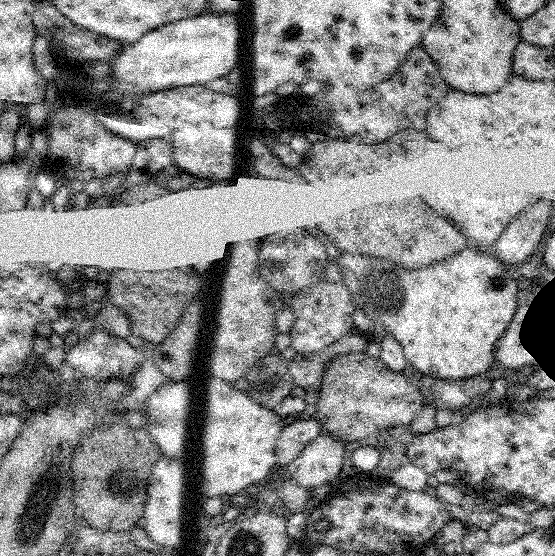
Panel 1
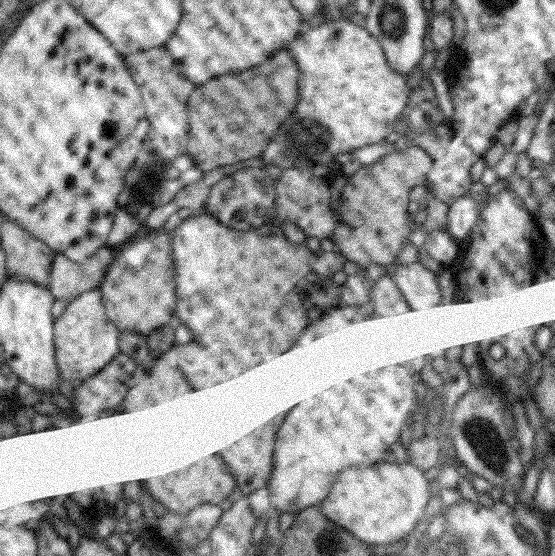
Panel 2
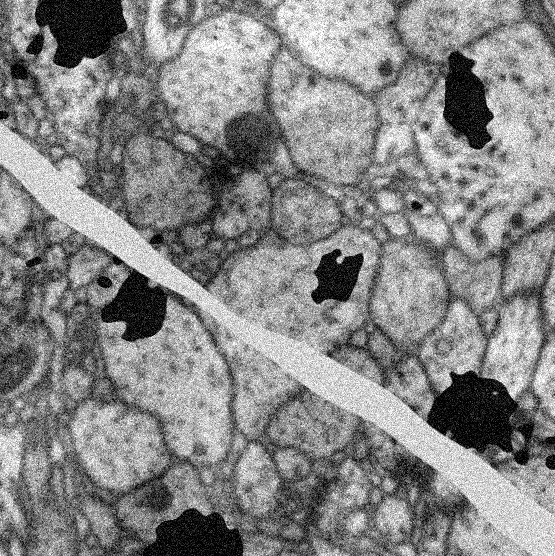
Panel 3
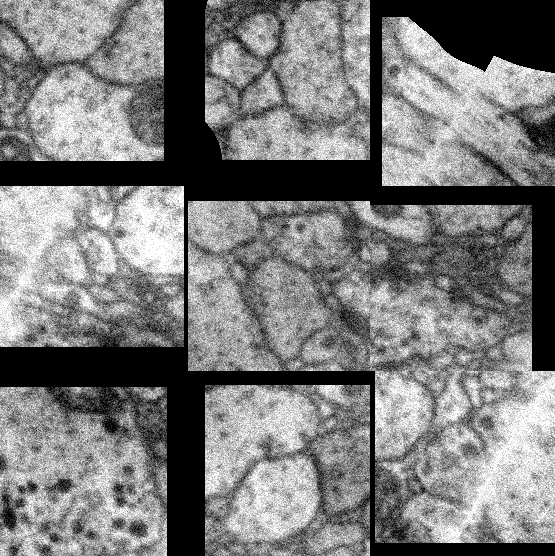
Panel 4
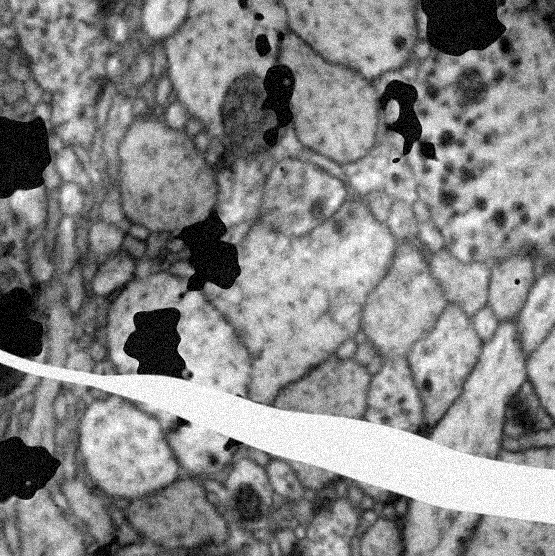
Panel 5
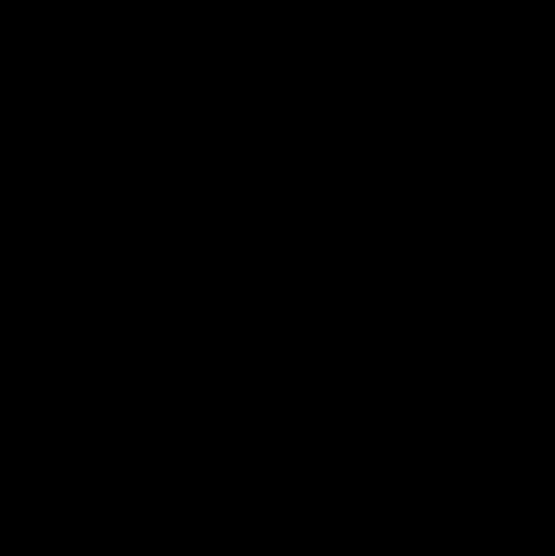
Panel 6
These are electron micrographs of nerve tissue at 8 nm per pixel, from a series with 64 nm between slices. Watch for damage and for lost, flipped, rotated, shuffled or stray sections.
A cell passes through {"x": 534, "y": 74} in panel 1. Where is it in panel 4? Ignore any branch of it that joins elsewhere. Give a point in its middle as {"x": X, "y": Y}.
{"x": 266, "y": 93}

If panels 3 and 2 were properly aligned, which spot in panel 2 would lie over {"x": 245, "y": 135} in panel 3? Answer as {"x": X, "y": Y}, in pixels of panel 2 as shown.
{"x": 313, "y": 138}

